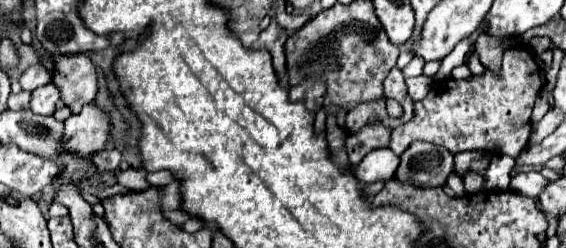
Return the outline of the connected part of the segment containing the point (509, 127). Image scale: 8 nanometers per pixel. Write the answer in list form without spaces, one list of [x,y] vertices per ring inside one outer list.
[[[510,48],[504,52],[502,62],[502,74],[496,76],[490,70],[486,70],[484,76],[472,76],[470,80],[444,80],[436,82],[426,98],[414,102],[414,118],[404,122],[392,132],[390,148],[394,154],[402,154],[414,140],[426,140],[438,146],[448,148],[452,154],[458,154],[462,150],[484,150],[484,152],[502,152],[512,158],[516,158],[526,146],[530,138],[530,116],[534,108],[534,100],[540,94],[542,88],[542,76],[536,58],[524,50],[524,48]]]

